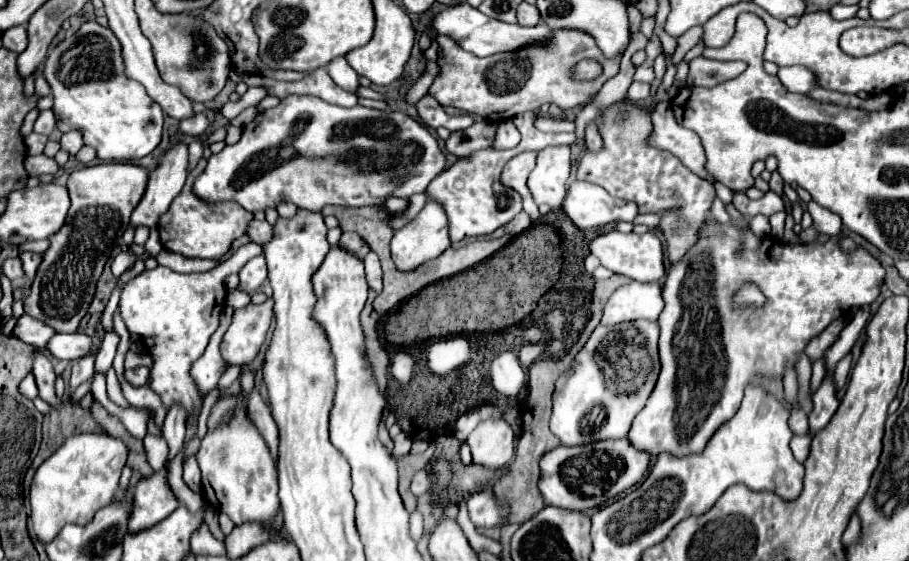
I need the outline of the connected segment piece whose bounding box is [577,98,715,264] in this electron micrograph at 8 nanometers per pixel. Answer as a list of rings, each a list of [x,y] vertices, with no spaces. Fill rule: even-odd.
[[[623,98],[607,106],[601,112],[599,134],[603,138],[603,148],[591,152],[589,148],[579,158],[577,180],[585,180],[605,188],[617,198],[635,202],[639,214],[661,214],[657,228],[663,232],[667,250],[665,256],[669,264],[679,262],[683,254],[697,242],[701,228],[711,220],[711,204],[715,200],[715,188],[707,180],[701,180],[689,168],[681,164],[673,154],[649,146],[649,136],[653,132],[653,122],[649,110]]]

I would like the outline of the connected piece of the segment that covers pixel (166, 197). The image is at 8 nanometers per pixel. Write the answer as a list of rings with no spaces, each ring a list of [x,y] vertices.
[[[175,142],[159,160],[157,168],[149,174],[149,182],[137,210],[133,210],[131,224],[157,226],[159,216],[169,208],[173,198],[181,192],[187,178],[187,144]]]

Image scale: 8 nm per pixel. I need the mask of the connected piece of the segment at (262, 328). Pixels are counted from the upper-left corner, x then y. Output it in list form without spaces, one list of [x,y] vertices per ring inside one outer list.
[[[267,298],[263,304],[249,304],[241,310],[235,310],[231,326],[227,328],[221,354],[227,364],[247,366],[257,356],[265,334],[273,320],[273,300]]]

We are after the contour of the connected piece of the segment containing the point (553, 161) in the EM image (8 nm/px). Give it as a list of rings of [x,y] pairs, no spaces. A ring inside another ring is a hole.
[[[547,146],[537,156],[537,166],[529,174],[527,188],[535,204],[559,208],[565,198],[565,182],[571,170],[569,146]]]

